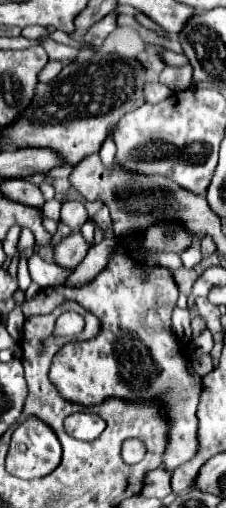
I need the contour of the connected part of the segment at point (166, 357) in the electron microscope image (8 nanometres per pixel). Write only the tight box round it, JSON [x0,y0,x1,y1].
[22,223,202,471]

